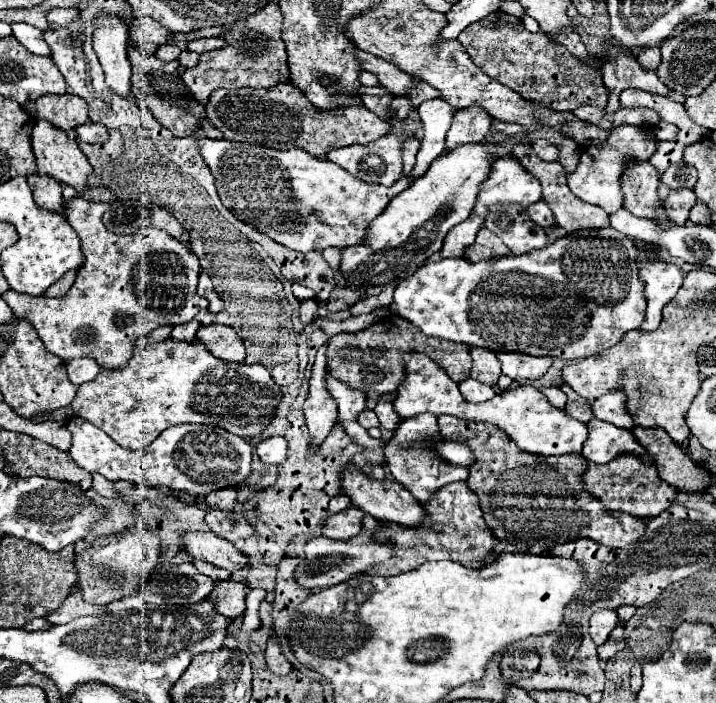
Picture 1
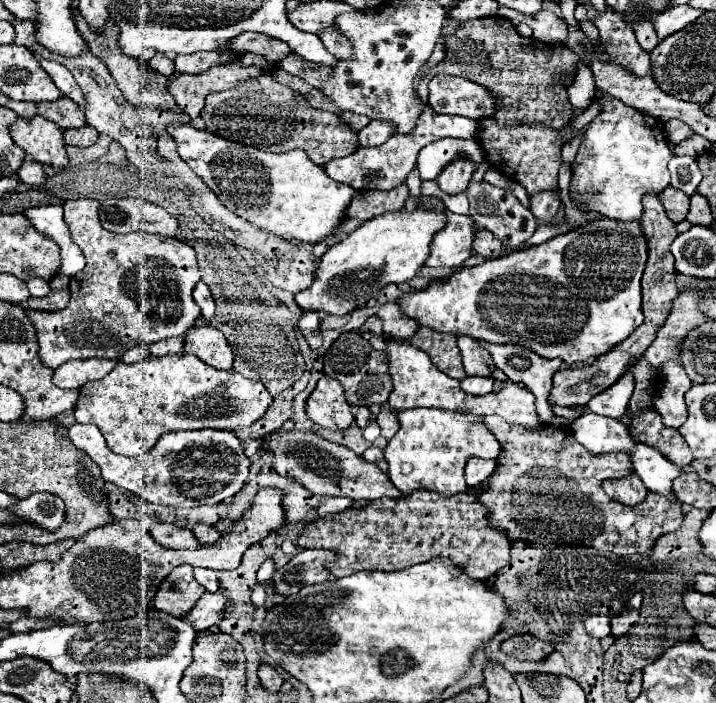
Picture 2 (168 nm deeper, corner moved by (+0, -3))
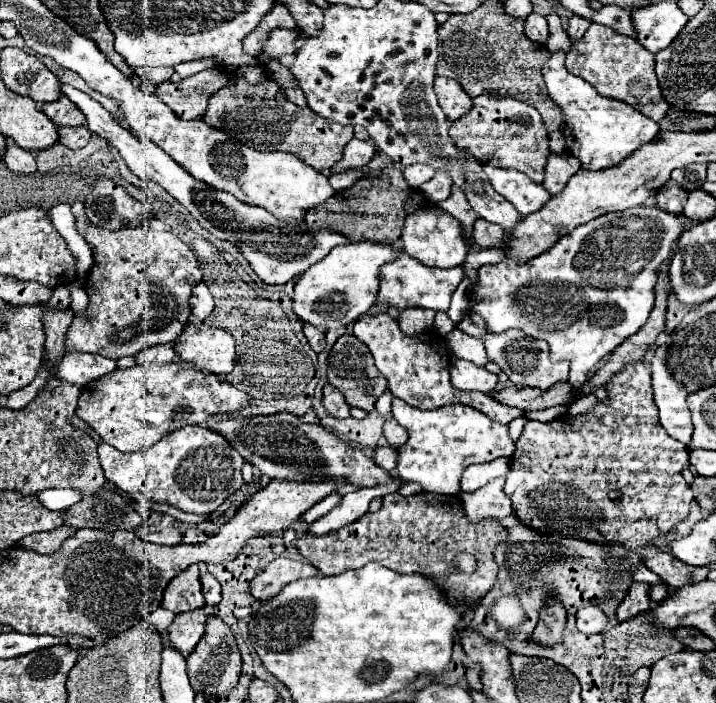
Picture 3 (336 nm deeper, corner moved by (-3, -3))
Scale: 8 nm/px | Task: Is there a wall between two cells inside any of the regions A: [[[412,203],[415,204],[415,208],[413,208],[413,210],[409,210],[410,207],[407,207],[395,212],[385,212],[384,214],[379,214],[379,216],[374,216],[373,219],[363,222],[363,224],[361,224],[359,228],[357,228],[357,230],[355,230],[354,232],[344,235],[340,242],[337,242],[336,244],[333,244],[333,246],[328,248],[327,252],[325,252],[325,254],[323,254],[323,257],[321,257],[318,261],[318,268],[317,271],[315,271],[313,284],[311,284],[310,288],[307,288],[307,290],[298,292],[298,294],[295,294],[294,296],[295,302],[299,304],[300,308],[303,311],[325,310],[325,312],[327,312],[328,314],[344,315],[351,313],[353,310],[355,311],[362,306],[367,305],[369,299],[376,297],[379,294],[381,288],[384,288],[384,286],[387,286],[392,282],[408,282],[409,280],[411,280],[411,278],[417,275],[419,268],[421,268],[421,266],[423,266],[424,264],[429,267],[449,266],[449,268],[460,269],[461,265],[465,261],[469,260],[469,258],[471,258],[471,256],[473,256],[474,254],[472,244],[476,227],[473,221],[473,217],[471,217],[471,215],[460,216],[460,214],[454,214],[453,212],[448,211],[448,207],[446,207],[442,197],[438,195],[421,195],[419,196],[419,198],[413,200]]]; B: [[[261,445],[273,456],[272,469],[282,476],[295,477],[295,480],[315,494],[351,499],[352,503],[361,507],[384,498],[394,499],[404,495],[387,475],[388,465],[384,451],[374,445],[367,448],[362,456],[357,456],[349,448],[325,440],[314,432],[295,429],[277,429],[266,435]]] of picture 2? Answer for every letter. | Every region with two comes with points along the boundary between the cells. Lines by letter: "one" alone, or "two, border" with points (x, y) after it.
A: two, border (448, 211), (446, 213), (445, 226), (430, 242), (431, 248), (426, 263)
B: two, border (361, 457), (369, 463), (374, 463), (386, 473)

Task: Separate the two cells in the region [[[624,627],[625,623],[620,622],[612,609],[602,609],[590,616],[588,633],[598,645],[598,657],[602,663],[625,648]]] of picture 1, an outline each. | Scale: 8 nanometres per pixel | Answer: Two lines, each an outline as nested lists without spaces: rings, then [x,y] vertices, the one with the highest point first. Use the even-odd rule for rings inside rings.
[[[602,609],[590,616],[588,633],[596,645],[601,646],[607,641],[611,631],[619,624],[618,614],[612,609]]]
[[[619,622],[614,631],[611,631],[610,636],[603,645],[598,646],[597,652],[599,660],[602,663],[607,662],[609,658],[613,657],[615,653],[622,651],[625,648],[624,642],[624,622]]]

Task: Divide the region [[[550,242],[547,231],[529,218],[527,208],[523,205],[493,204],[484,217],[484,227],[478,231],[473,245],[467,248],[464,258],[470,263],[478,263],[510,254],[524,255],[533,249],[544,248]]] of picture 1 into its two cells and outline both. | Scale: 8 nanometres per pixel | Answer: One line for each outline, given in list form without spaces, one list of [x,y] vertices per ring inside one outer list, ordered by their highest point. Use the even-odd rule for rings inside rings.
[[[521,204],[491,205],[484,217],[484,227],[499,237],[513,255],[524,255],[551,242],[544,227],[536,225]]]
[[[483,227],[478,231],[473,245],[467,248],[464,258],[470,263],[478,263],[478,261],[492,260],[505,255],[510,255],[507,245],[504,245],[492,231]]]

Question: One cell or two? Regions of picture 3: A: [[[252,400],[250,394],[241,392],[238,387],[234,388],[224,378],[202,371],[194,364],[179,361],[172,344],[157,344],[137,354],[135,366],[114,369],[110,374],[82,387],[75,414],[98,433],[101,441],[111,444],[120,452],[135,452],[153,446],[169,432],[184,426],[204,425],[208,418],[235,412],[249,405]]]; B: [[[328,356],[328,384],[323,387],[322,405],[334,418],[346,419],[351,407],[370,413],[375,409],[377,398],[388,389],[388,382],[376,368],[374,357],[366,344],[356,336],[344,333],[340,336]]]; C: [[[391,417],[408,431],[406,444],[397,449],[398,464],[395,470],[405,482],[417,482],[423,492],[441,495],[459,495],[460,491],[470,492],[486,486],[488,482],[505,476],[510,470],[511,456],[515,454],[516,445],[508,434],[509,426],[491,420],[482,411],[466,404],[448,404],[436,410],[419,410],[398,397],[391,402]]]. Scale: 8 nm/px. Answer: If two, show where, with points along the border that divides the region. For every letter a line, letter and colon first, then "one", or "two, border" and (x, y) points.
A: two, border (177, 360), (166, 363), (149, 361), (135, 365)
B: two, border (329, 384), (333, 385), (342, 394), (350, 407)
C: two, border (510, 459), (500, 456), (490, 461), (472, 463), (461, 474), (461, 490)

